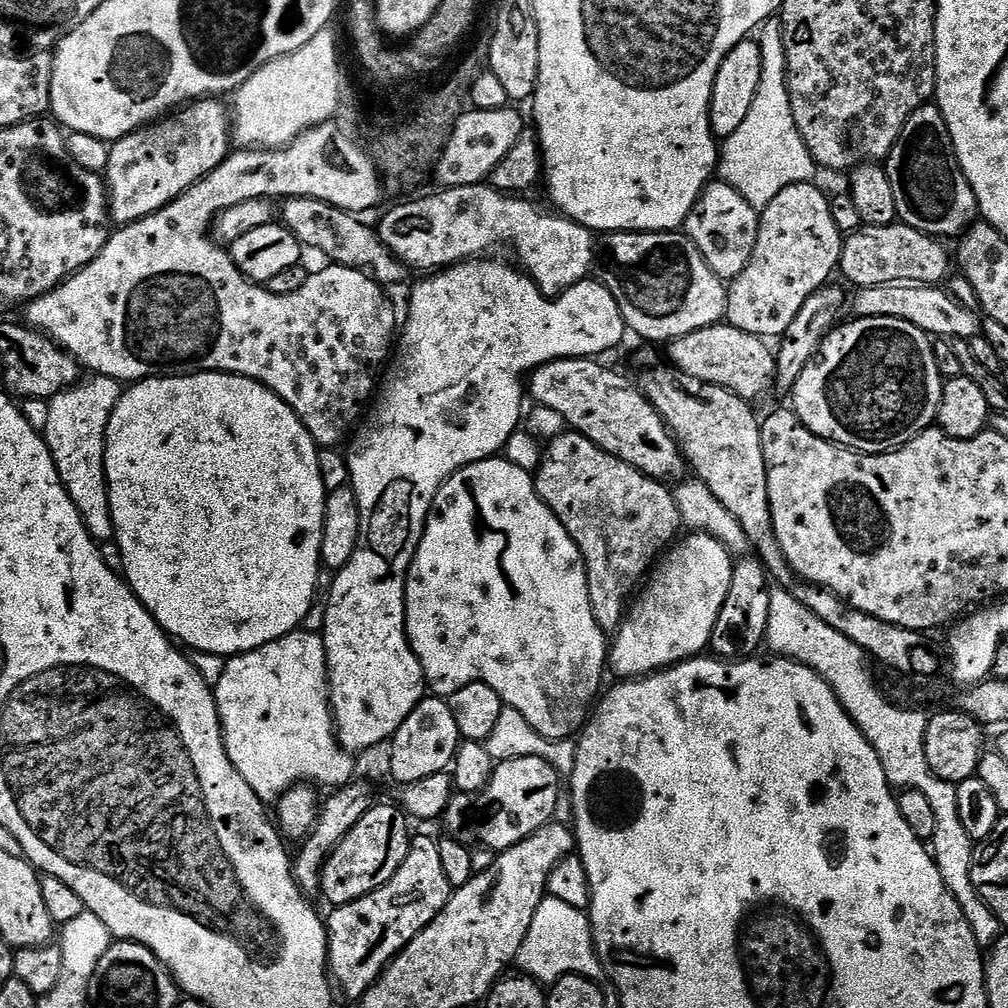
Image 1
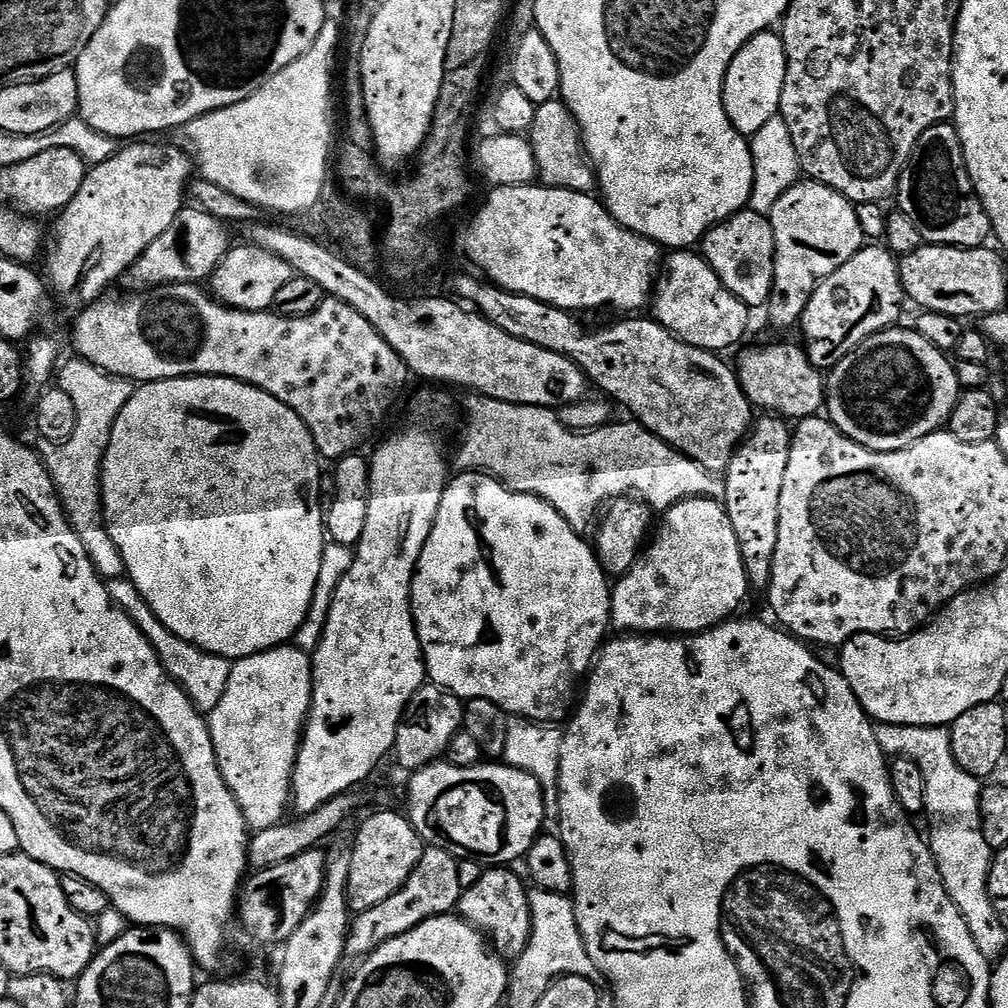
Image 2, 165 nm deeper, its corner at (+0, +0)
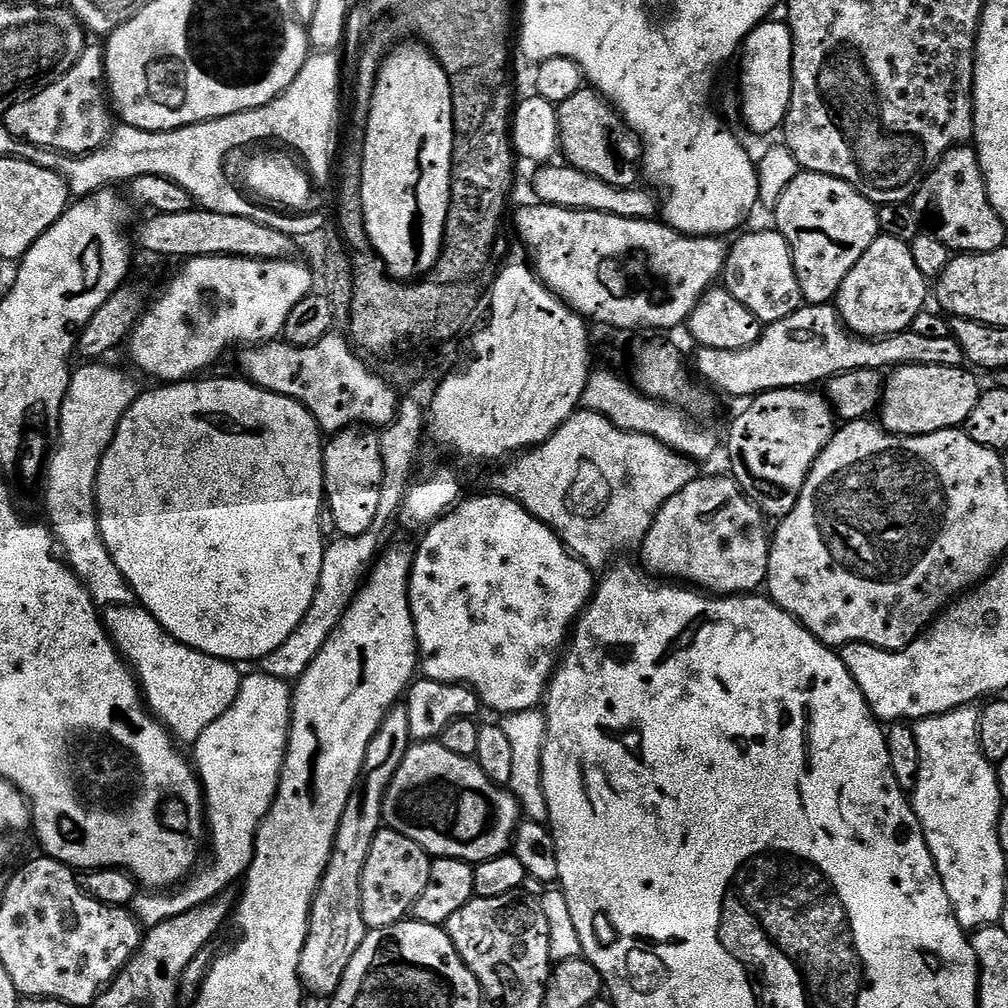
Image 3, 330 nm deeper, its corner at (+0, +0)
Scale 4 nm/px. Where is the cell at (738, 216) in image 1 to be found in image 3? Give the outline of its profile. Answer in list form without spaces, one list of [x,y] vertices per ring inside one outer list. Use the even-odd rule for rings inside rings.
[[[775,230],[747,232],[740,234],[745,234],[745,236],[737,235],[735,237],[737,240],[730,244],[730,255],[722,273],[722,284],[723,287],[727,288],[729,294],[738,298],[738,302],[742,302],[742,306],[746,306],[746,310],[750,310],[750,314],[754,314],[760,319],[761,325],[767,326],[794,314],[802,307],[800,287],[794,270],[792,251],[784,235]]]

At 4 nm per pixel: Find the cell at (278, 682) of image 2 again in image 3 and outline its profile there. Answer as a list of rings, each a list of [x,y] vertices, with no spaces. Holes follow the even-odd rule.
[[[259,670],[253,672],[253,676],[245,675],[241,679],[240,693],[238,694],[238,698],[234,698],[234,706],[230,706],[230,710],[226,710],[226,714],[222,714],[222,718],[218,718],[218,722],[210,722],[210,726],[206,726],[202,738],[198,738],[198,742],[194,745],[194,752],[196,752],[196,760],[194,756],[194,767],[197,776],[200,778],[200,787],[204,790],[206,836],[209,841],[212,839],[212,861],[204,869],[201,867],[199,870],[193,871],[187,880],[183,881],[179,886],[173,887],[171,890],[139,891],[132,900],[130,910],[143,929],[153,928],[156,925],[160,925],[162,921],[168,921],[170,918],[178,917],[180,914],[189,913],[190,910],[204,905],[207,901],[214,899],[215,896],[220,896],[221,893],[229,889],[229,886],[232,886],[228,884],[234,883],[236,879],[237,883],[247,873],[248,867],[252,864],[252,855],[256,849],[256,831],[260,829],[260,824],[266,818],[266,814],[274,802],[276,791],[280,785],[280,775],[282,774],[282,766],[284,765],[284,753],[288,750],[288,727],[292,724],[292,694],[294,691],[293,685],[287,680],[279,680],[273,676],[267,676],[265,672]]]

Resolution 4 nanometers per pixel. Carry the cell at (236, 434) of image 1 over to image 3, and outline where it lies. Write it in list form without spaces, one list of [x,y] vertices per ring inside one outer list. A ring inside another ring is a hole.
[[[189,378],[179,382],[168,382],[163,386],[152,386],[156,388],[150,389],[149,392],[141,391],[137,395],[136,401],[126,410],[126,414],[122,418],[122,422],[110,442],[110,446],[102,458],[100,469],[98,470],[98,478],[96,479],[96,511],[100,518],[100,537],[104,540],[104,545],[110,550],[118,570],[122,570],[126,582],[130,582],[130,586],[136,591],[136,600],[140,607],[150,614],[154,614],[157,622],[175,640],[190,646],[194,650],[198,650],[202,654],[210,654],[214,658],[222,658],[233,662],[241,662],[240,660],[258,662],[266,654],[278,650],[282,646],[282,642],[286,642],[286,638],[290,638],[290,634],[294,634],[298,622],[302,622],[302,618],[306,618],[306,610],[310,610],[310,602],[314,602],[314,590],[318,590],[318,574],[322,574],[322,558],[326,547],[326,537],[319,533],[318,528],[319,508],[326,503],[324,499],[325,441],[322,439],[322,433],[316,424],[316,419],[296,400],[286,398],[282,394],[267,392],[264,388],[257,388],[255,384],[244,378],[239,378],[240,380],[204,379],[208,378]]]

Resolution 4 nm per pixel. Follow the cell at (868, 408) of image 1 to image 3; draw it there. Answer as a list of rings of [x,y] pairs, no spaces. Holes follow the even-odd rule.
[[[902,366],[895,369],[887,377],[880,397],[880,427],[895,436],[921,436],[947,428],[960,428],[970,414],[974,414],[974,406],[980,401],[982,385],[971,374],[964,368],[946,366]]]

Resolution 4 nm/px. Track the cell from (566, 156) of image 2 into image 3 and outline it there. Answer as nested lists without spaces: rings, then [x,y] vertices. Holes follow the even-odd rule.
[[[585,86],[578,90],[578,94],[573,94],[572,97],[566,98],[566,102],[559,104],[556,113],[558,114],[558,130],[560,131],[559,151],[562,156],[564,152],[565,158],[563,157],[563,159],[571,167],[582,170],[602,182],[610,182],[610,186],[637,187],[638,177],[642,172],[642,145],[636,133],[625,124],[623,116],[605,97],[601,96],[595,88]]]

